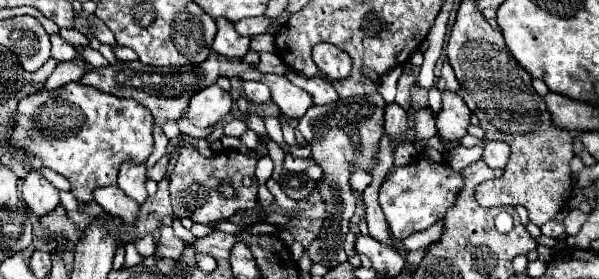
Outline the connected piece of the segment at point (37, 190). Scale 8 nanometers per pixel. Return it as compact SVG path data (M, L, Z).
M30 171L26 175L26 179L24 179L24 185L22 185L22 201L24 201L24 205L36 217L44 217L44 215L52 213L58 207L58 203L60 203L58 189L54 185L50 185L36 171Z

